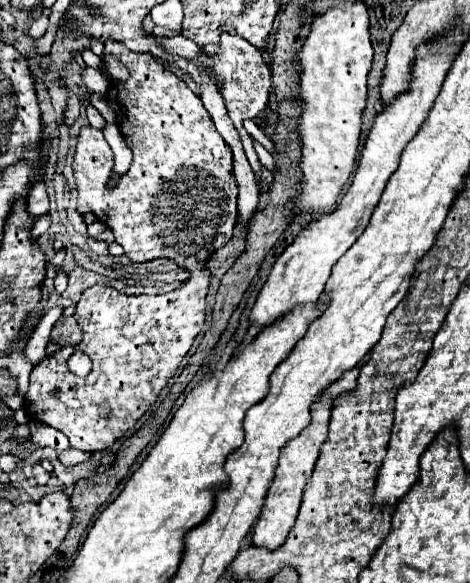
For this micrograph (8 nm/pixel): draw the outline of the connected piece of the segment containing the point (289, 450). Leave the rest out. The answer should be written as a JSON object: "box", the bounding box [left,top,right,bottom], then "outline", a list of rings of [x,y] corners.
{"box":[253,353,369,549],"outline":[[[369,353],[361,359],[359,365],[355,365],[351,371],[347,371],[347,375],[341,375],[327,391],[323,391],[323,395],[311,405],[311,423],[309,423],[309,427],[305,427],[299,437],[291,439],[291,443],[287,443],[281,449],[279,465],[275,469],[275,479],[273,479],[269,495],[265,499],[261,517],[255,523],[255,527],[253,527],[253,545],[267,547],[267,549],[277,549],[277,547],[281,547],[285,543],[285,539],[287,539],[287,535],[289,535],[289,531],[291,531],[291,527],[295,525],[295,519],[297,519],[297,511],[299,511],[299,505],[301,505],[301,495],[303,495],[305,481],[313,473],[319,449],[321,449],[321,445],[327,439],[327,425],[329,425],[333,401],[337,397],[345,395],[345,393],[351,393],[351,389],[355,389],[359,371],[367,363],[367,359],[369,359]]]}

